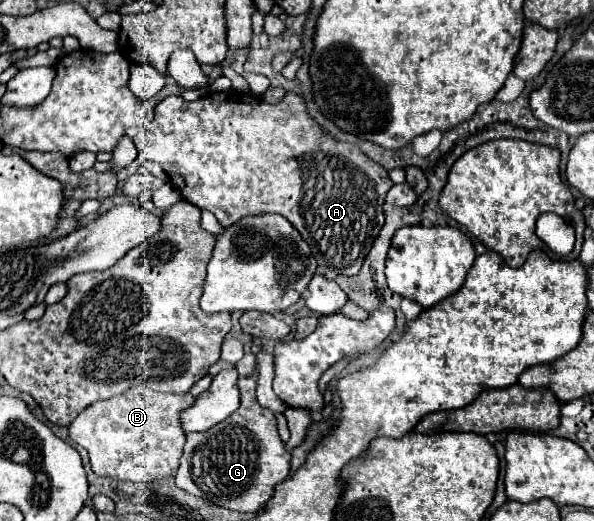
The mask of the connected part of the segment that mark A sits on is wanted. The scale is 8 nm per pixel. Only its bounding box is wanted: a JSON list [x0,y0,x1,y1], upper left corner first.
[145,90,393,276]

